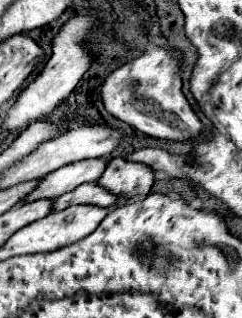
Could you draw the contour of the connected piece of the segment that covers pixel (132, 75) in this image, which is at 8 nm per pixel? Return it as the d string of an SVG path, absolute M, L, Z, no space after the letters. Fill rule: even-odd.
M152 46L142 56L128 60L114 72L110 72L100 84L100 100L104 110L116 120L144 132L152 138L188 140L198 138L202 122L182 94L180 58L164 46Z

